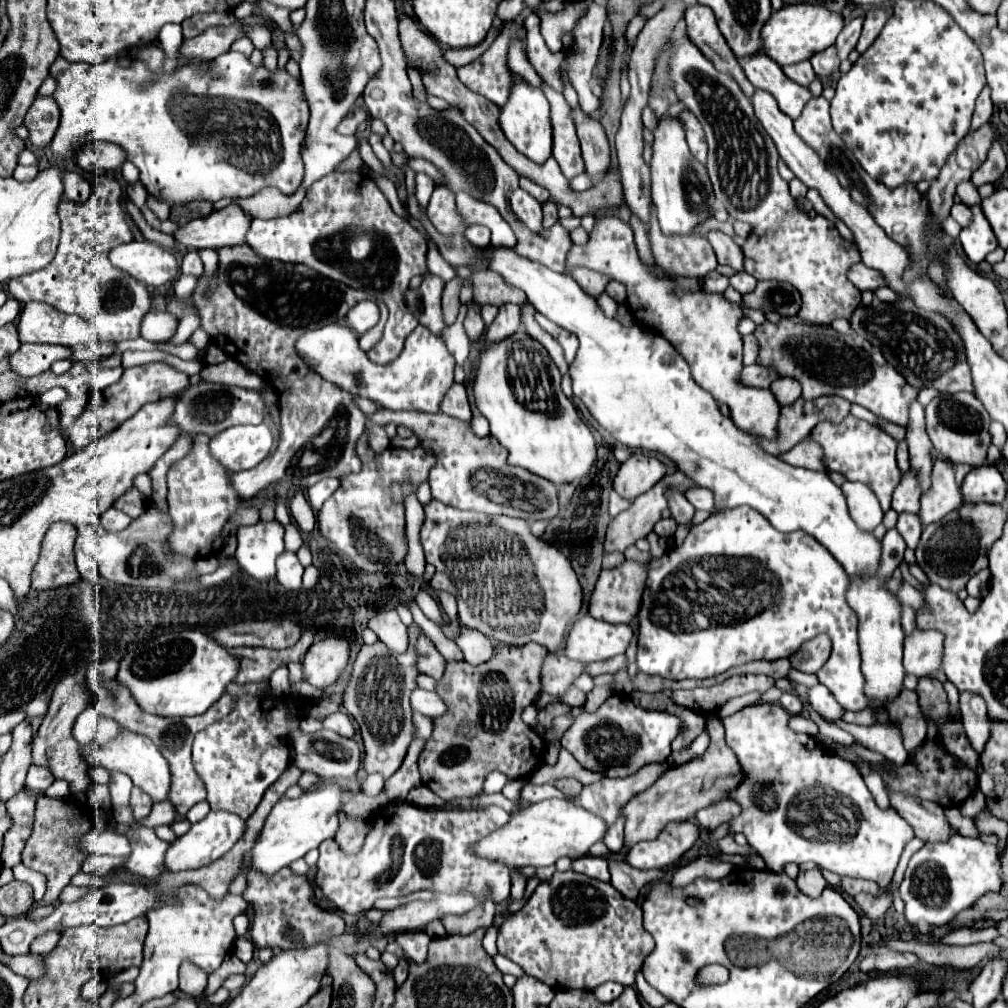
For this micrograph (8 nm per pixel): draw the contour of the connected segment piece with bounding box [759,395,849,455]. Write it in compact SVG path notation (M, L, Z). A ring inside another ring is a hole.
M835 395L817 397L817 401L797 399L793 405L781 407L779 417L781 441L767 441L763 437L759 437L759 441L765 445L765 451L781 455L799 441L803 441L819 421L841 421L847 413L849 401Z

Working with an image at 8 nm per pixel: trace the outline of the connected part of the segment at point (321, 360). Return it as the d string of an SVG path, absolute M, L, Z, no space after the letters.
M371 300L361 301L352 307L345 317L348 329L339 325L325 325L315 331L307 331L297 339L295 349L305 361L305 365L309 365L309 369L319 373L325 381L341 387L343 391L371 399L385 409L415 409L425 413L437 413L441 397L447 393L449 385L453 385L455 367L455 359L447 351L441 335L433 335L423 325L417 325L407 337L401 355L385 365L377 365L369 361L354 334L354 331L358 331L360 338L377 324L380 318L377 304Z

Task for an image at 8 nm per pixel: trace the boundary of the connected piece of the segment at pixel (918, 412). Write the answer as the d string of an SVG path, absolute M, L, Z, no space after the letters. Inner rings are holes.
M913 403L909 411L909 427L907 427L907 443L909 443L909 455L911 455L911 467L919 471L919 481L923 491L929 489L929 473L933 467L933 461L929 457L931 441L925 433L925 415L921 403Z

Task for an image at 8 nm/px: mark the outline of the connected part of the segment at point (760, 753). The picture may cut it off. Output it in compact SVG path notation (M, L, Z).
M773 703L749 705L723 719L727 743L735 749L745 771L743 783L733 793L733 799L743 807L743 813L731 821L731 833L745 833L749 845L765 859L769 871L781 873L781 867L787 863L799 865L813 861L837 875L871 879L885 889L893 879L905 845L913 839L911 825L893 807L879 809L857 769L841 757L829 755L815 737L791 731L787 721L789 715L785 709Z

